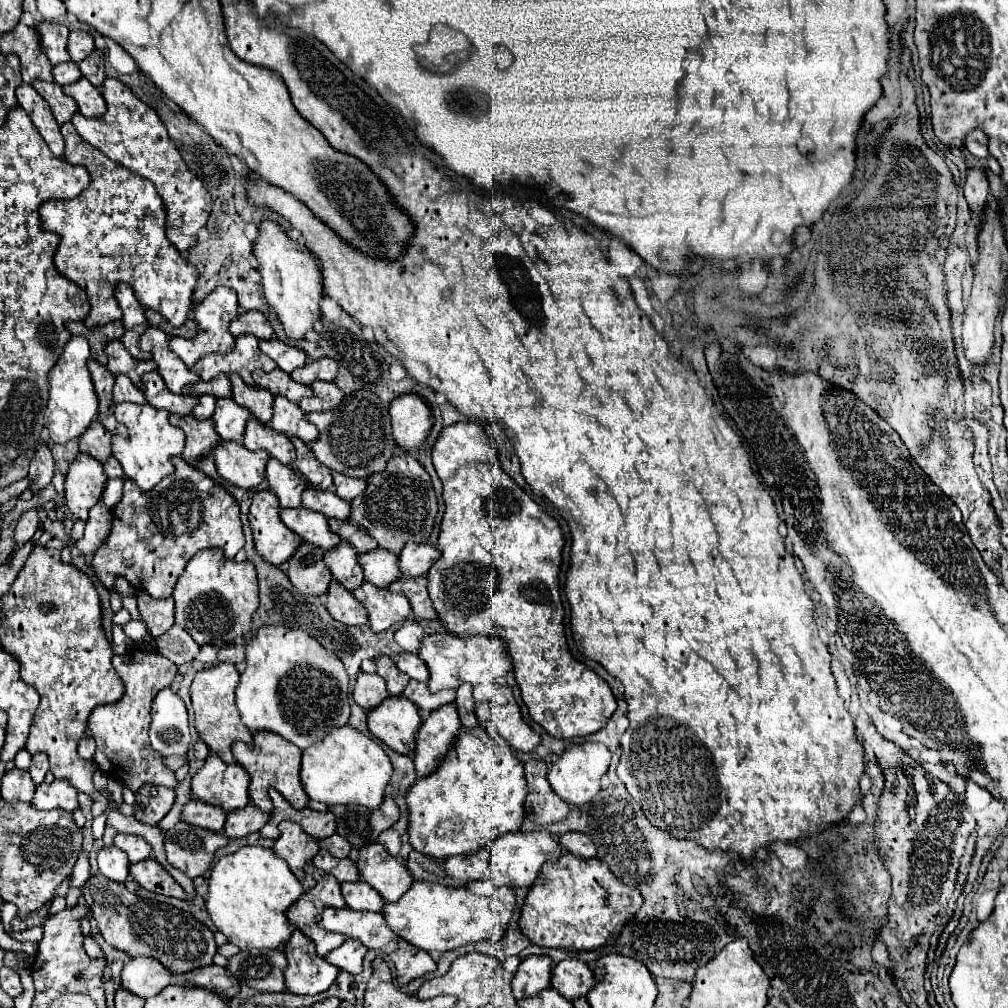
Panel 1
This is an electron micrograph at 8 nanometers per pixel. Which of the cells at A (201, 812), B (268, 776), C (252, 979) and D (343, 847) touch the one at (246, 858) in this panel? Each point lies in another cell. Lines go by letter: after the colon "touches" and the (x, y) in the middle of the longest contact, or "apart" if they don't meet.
A: apart
B: apart
C: touches (258, 949)
D: apart

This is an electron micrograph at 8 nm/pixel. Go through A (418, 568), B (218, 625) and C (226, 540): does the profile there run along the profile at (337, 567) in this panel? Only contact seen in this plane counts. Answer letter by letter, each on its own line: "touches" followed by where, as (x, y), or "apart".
A: apart
B: apart
C: apart

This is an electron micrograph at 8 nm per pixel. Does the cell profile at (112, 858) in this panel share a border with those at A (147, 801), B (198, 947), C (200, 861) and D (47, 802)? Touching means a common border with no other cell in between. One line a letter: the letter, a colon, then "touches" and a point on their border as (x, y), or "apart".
A: apart
B: touches (109, 879)
C: apart
D: apart

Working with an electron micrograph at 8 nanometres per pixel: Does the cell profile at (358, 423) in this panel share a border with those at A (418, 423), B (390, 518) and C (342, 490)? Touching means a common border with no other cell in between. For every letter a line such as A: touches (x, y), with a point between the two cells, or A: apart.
A: touches (391, 426)
B: touches (383, 469)
C: touches (348, 476)

